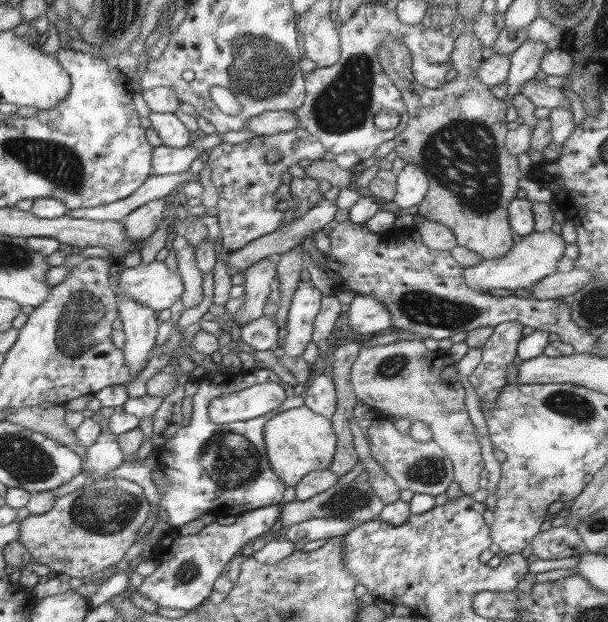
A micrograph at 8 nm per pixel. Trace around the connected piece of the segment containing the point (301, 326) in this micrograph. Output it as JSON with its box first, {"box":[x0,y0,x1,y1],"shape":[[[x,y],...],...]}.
{"box":[282,280,322,356],"shape":[[[310,280],[300,281],[292,294],[286,318],[287,334],[282,348],[287,356],[300,356],[312,341],[314,318],[320,309],[322,294]]]}

